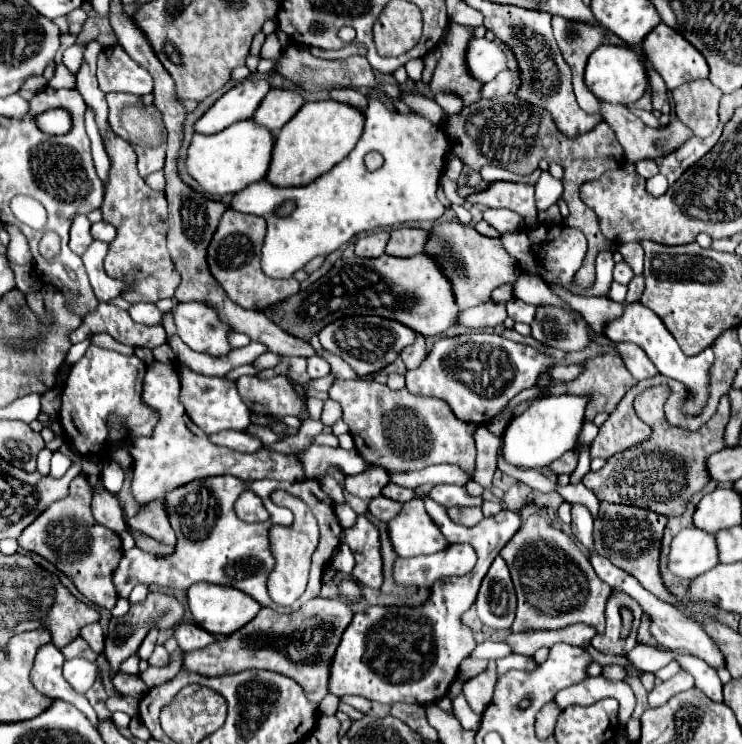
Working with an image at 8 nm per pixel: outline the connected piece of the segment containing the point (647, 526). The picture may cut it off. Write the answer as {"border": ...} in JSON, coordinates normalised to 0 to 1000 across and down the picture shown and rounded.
{"border":[[[810,675],[807,694],[802,696],[802,723],[805,723],[805,742],[810,747],[818,747],[826,758],[853,772],[864,782],[864,788],[869,788],[885,804],[902,812],[910,812],[910,804],[894,790],[894,782],[888,774],[888,734],[891,734],[888,728],[894,720],[896,702],[899,702],[896,694],[883,691],[877,685]]]}

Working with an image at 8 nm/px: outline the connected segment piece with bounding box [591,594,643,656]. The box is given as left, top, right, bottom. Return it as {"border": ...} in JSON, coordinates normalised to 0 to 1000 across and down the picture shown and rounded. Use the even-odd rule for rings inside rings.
{"border":[[[823,798],[821,809],[818,809],[818,820],[815,820],[815,828],[818,828],[815,849],[801,855],[796,867],[814,879],[842,882],[842,876],[848,876],[858,867],[858,841],[861,841],[864,825],[867,823],[858,815],[858,809],[853,809],[853,804],[848,804],[845,798],[840,798],[840,801]],[[837,817],[848,817],[853,823],[853,839],[850,839],[850,847],[844,858],[837,858]]]}

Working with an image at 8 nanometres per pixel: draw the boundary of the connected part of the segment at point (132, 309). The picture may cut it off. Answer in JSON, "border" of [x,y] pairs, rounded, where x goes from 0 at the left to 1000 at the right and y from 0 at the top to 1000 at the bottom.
{"border":[[[186,406],[174,413],[173,421],[182,433],[199,437],[199,429],[205,429],[205,421],[220,419],[208,407]]]}

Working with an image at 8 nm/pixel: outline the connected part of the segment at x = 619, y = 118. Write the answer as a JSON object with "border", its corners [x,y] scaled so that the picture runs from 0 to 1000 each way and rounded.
{"border":[[[810,140],[815,148],[815,164],[826,169],[832,188],[842,202],[845,218],[858,215],[885,215],[907,202],[907,161],[896,172],[875,172],[858,156],[853,156],[845,142]]]}

